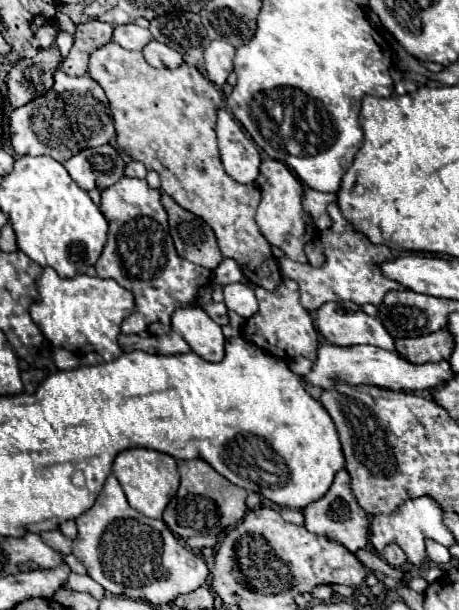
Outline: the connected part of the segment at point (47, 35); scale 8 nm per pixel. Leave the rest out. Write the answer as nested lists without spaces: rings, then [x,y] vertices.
[[[46,24],[44,28],[40,28],[34,36],[34,42],[32,46],[34,48],[50,48],[56,40],[56,26],[54,24]]]

